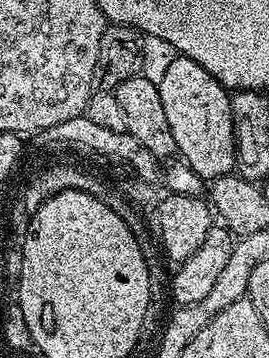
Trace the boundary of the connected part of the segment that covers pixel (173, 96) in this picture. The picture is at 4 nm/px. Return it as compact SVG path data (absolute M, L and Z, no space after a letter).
M180 55L157 86L172 138L176 138L177 155L203 182L231 175L238 163L231 93L222 87L220 81L214 80L200 62L192 62L192 58Z

